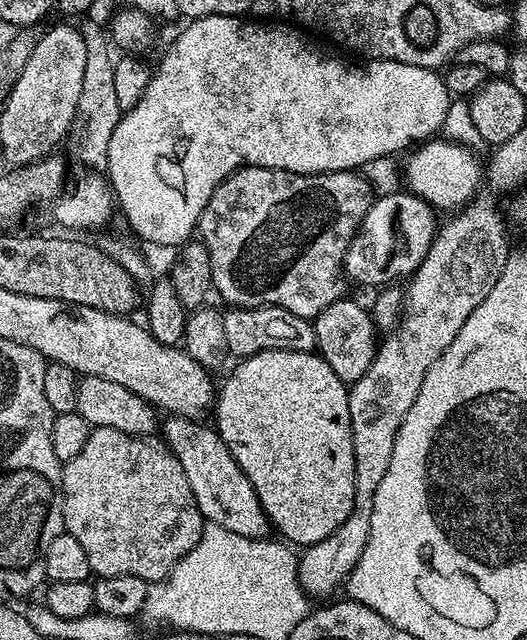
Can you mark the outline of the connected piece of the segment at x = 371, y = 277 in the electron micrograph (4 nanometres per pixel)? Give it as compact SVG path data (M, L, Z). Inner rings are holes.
M399 192L377 197L348 246L344 257L345 275L351 281L353 278L354 281L361 282L364 286L376 286L375 288L383 287L385 284L396 284L399 278L407 279L420 267L426 252L430 252L430 244L436 239L438 229L436 217L438 217L437 211L422 201L417 194Z

